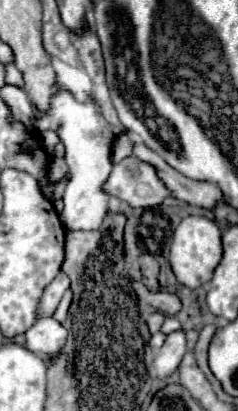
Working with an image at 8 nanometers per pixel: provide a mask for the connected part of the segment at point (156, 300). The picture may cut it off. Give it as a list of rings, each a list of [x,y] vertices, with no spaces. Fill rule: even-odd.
[[[134,283],[134,291],[136,291],[136,295],[142,303],[152,305],[152,307],[156,307],[158,311],[162,311],[166,315],[174,315],[174,313],[180,311],[180,299],[176,295],[170,295],[168,291],[150,293],[142,283]]]

